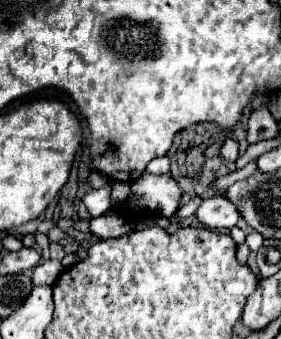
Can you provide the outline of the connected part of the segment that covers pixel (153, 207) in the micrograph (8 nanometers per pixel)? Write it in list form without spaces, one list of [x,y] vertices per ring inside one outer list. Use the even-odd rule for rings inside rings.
[[[143,173],[137,181],[131,183],[131,195],[127,207],[133,213],[145,209],[147,213],[171,217],[179,209],[179,199],[181,199],[181,187],[173,181],[171,175]],[[137,199],[141,199],[139,205]]]

